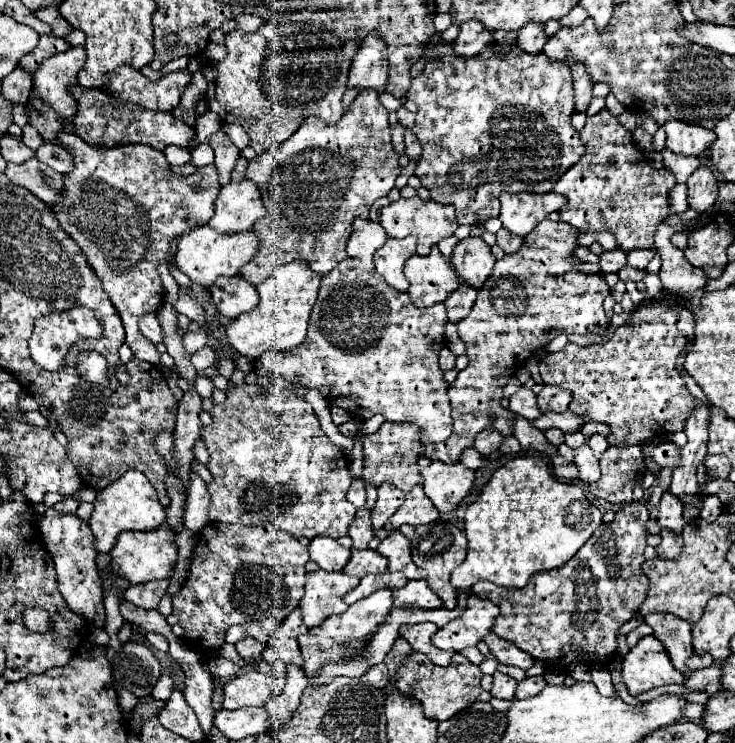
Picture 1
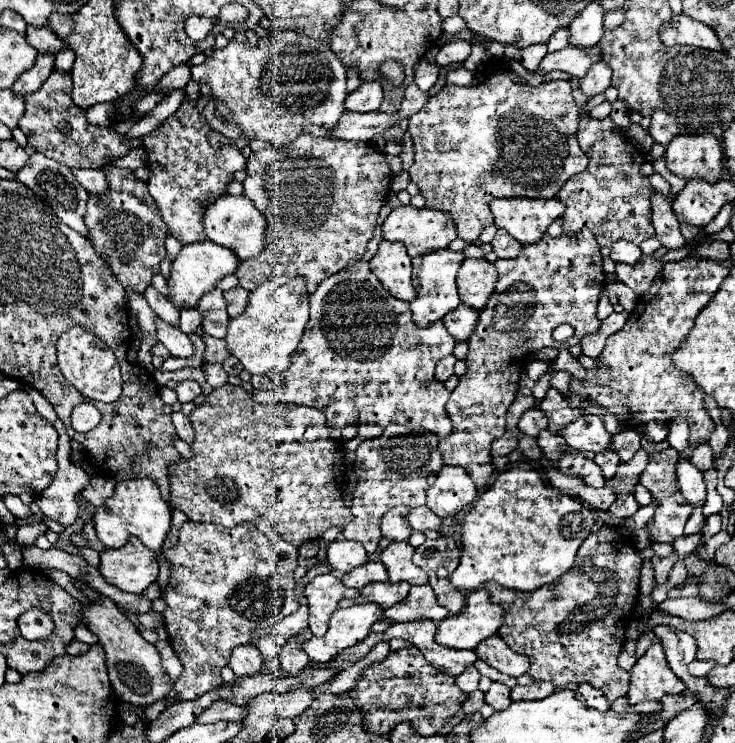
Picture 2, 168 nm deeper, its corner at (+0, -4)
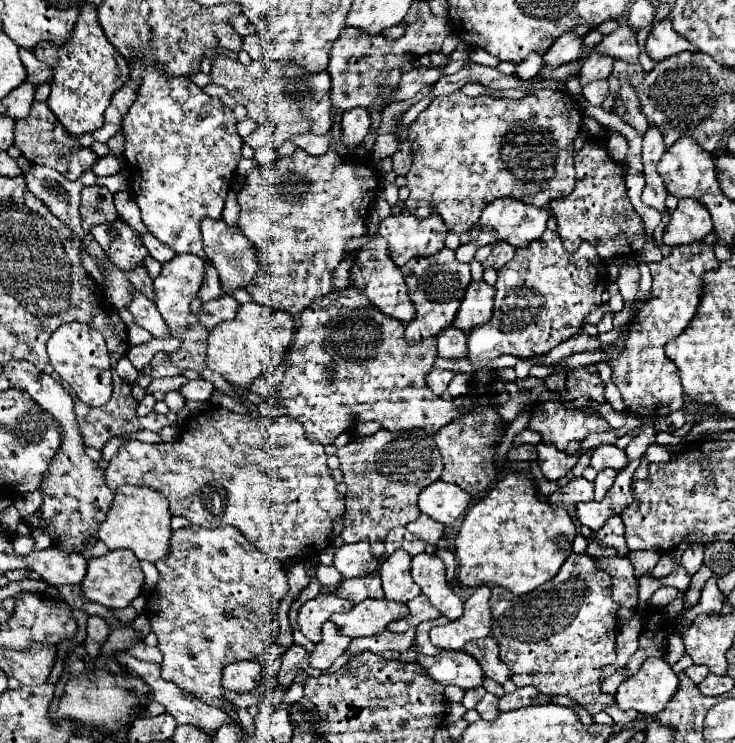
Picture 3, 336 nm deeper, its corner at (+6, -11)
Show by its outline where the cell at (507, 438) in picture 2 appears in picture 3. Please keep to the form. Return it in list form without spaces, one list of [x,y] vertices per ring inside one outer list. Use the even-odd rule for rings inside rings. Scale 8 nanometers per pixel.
[[[520,445],[508,453],[510,461],[536,461],[536,447],[534,445]]]

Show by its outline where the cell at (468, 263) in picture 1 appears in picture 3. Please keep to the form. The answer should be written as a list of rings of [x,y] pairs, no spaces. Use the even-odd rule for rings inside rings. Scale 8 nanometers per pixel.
[[[472,281],[462,299],[460,311],[456,313],[454,327],[468,333],[472,331],[472,327],[488,323],[488,319],[492,317],[492,303],[494,303],[494,287],[490,287],[484,281]]]

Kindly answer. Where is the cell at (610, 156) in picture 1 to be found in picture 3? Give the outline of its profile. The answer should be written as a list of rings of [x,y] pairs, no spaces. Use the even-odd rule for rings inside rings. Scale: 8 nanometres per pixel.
[[[588,139],[576,153],[576,187],[572,195],[568,195],[568,199],[552,201],[550,209],[558,221],[558,233],[568,253],[576,253],[580,243],[588,241],[602,259],[630,257],[636,255],[646,241],[644,221],[638,219],[626,197],[624,169],[610,159],[606,147],[596,139]]]

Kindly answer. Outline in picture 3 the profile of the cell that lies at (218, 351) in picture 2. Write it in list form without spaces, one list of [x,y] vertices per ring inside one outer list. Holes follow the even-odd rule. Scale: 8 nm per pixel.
[[[176,255],[172,261],[162,265],[160,275],[154,279],[154,303],[162,315],[162,319],[168,325],[168,331],[172,337],[176,337],[180,341],[180,349],[170,353],[170,361],[172,365],[176,365],[178,369],[192,369],[198,371],[206,381],[210,381],[214,385],[216,391],[222,391],[226,395],[230,395],[232,399],[236,399],[236,391],[234,387],[220,375],[212,373],[204,359],[206,359],[206,339],[208,339],[208,329],[204,329],[198,319],[192,315],[190,311],[190,303],[192,299],[198,295],[200,285],[204,281],[204,273],[206,273],[206,259],[200,259],[196,255]]]

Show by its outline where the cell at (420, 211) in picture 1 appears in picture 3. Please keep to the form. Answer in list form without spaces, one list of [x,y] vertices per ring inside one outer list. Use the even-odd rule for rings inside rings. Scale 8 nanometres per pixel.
[[[410,213],[390,215],[380,223],[378,233],[388,241],[392,261],[402,267],[412,257],[430,257],[444,247],[448,229],[440,215],[416,219]]]

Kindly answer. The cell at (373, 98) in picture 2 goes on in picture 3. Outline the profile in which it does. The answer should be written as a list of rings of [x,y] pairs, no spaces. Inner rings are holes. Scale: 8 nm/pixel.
[[[362,107],[350,109],[342,115],[342,143],[348,149],[362,145],[368,129],[370,129],[370,115]]]

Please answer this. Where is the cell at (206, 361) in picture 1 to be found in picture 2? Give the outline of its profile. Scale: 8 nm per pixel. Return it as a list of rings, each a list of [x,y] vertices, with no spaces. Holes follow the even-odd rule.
[[[158,320],[158,340],[168,348],[170,354],[178,356],[178,358],[190,358],[196,352],[194,344],[180,328],[168,326],[162,320]]]

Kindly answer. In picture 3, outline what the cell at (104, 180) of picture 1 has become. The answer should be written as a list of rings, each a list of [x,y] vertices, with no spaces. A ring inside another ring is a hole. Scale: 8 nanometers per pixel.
[[[116,221],[114,225],[96,225],[92,235],[108,259],[112,259],[112,263],[116,263],[122,271],[138,267],[148,255],[148,249],[142,245],[140,237],[122,221]]]

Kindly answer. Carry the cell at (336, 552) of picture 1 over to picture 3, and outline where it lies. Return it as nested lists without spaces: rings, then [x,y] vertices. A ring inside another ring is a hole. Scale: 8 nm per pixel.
[[[368,539],[342,545],[340,549],[336,549],[336,555],[334,555],[334,567],[342,573],[344,579],[366,577],[378,569],[378,563],[380,559],[372,555]]]

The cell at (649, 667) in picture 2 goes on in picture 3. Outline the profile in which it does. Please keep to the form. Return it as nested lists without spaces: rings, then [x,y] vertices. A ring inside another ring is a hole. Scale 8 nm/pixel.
[[[650,657],[642,663],[640,671],[622,681],[616,693],[616,705],[620,709],[634,709],[644,715],[656,715],[664,711],[664,705],[678,691],[678,677],[664,659]]]

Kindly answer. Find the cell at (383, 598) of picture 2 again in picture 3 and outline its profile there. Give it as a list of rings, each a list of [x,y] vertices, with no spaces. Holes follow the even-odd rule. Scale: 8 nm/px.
[[[366,599],[354,605],[348,613],[336,613],[330,621],[338,627],[342,635],[348,637],[368,637],[378,635],[386,629],[388,623],[404,619],[408,607],[404,603],[386,601],[386,599]]]

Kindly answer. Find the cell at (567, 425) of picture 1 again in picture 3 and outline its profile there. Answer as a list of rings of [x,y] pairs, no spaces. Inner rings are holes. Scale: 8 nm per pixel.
[[[602,443],[598,449],[594,449],[594,455],[592,455],[592,461],[590,465],[596,469],[596,471],[602,471],[602,469],[614,469],[614,471],[622,471],[624,467],[628,467],[628,457],[622,449],[618,449],[616,445],[606,445]]]

